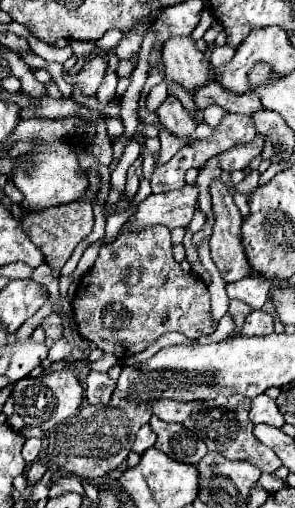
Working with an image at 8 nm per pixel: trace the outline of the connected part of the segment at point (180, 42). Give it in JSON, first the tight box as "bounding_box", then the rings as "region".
{"bounding_box":[162,36,210,92],"region":[[[190,36],[168,38],[164,42],[162,62],[166,66],[166,80],[180,82],[188,92],[200,88],[210,78],[206,54],[196,48]]]}

